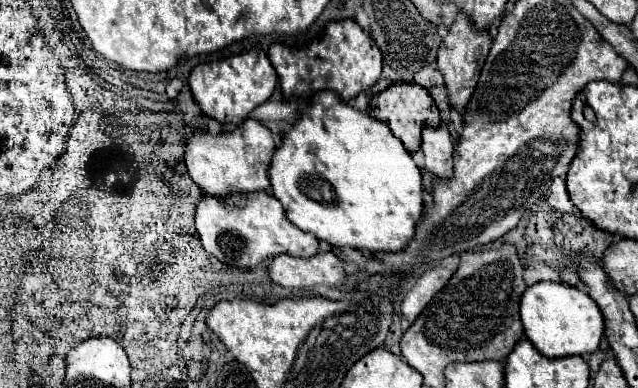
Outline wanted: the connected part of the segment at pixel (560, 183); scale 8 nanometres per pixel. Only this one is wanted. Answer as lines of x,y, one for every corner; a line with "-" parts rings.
557,177
557,179
551,183
551,187
549,187
549,191
547,191
547,203
549,203
551,207
559,209
559,211
573,211
573,209
575,209
573,203
571,203
571,199
569,199
569,195
567,195
565,179

